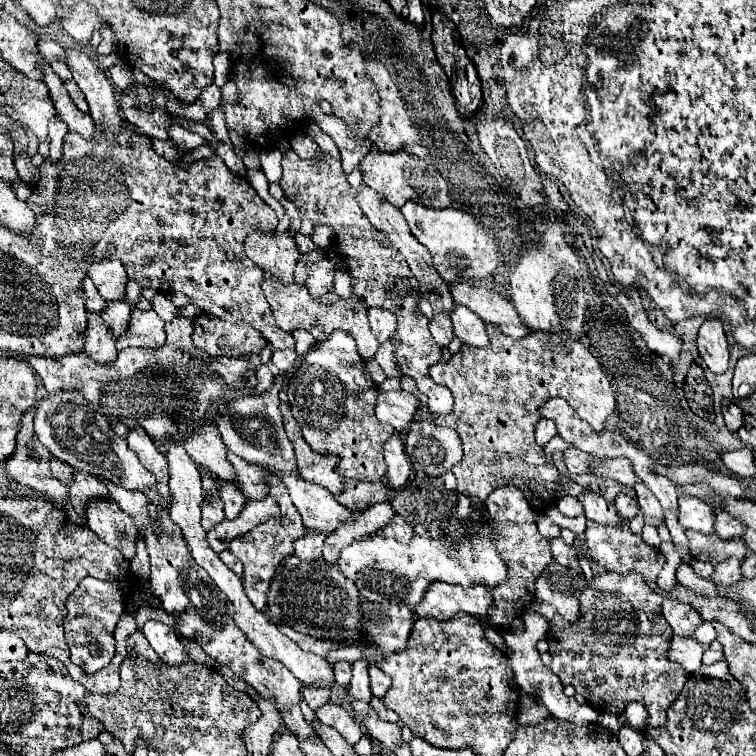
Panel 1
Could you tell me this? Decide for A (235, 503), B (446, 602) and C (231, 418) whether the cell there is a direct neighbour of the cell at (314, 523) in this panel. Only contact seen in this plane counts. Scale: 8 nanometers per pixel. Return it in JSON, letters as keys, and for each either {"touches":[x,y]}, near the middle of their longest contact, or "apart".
{"A":"apart","B":"apart","C":{"touches":[286,472]}}

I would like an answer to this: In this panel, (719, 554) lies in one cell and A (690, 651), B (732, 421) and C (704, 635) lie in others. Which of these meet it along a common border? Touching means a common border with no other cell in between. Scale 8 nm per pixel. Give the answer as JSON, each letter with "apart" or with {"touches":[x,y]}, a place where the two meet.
{"A":"apart","B":"apart","C":"apart"}

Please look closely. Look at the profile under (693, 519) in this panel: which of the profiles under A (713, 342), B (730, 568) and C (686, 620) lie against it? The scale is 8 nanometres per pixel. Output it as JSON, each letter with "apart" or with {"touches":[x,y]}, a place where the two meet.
{"A":"apart","B":"apart","C":"apart"}

